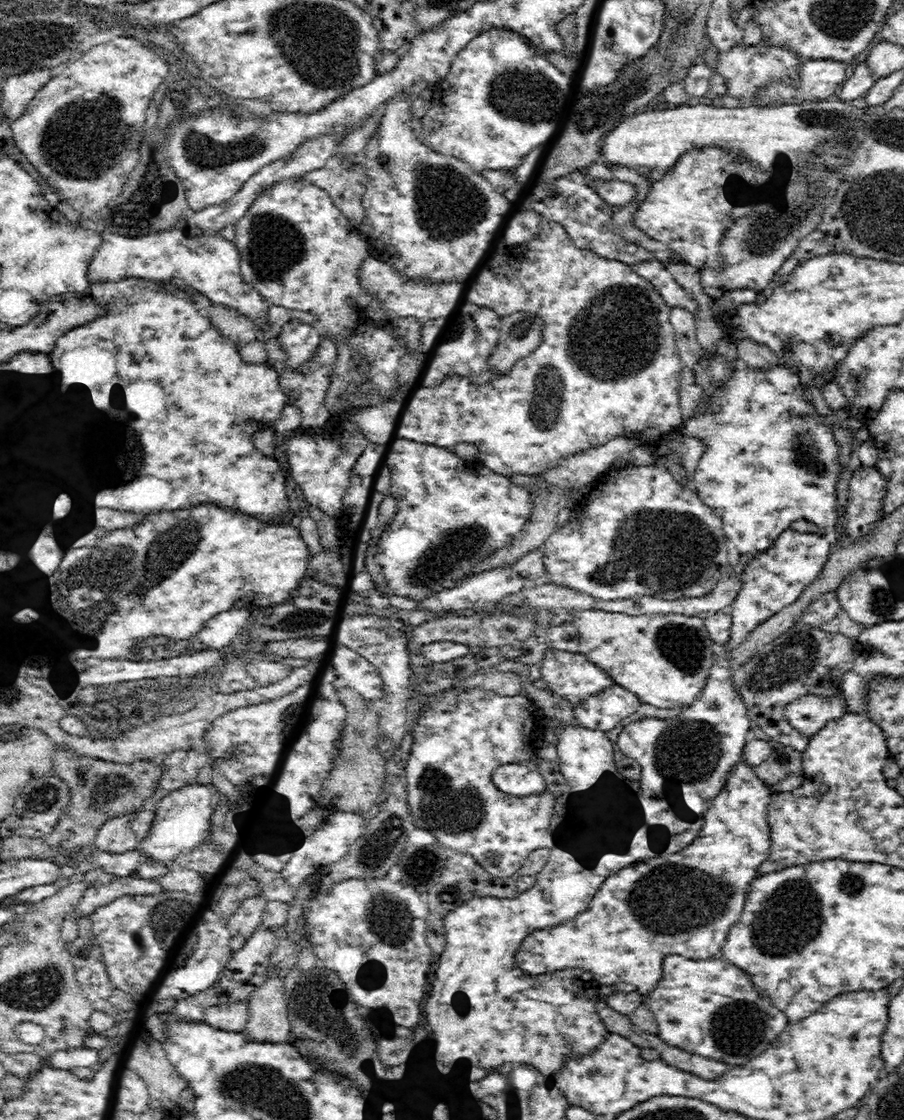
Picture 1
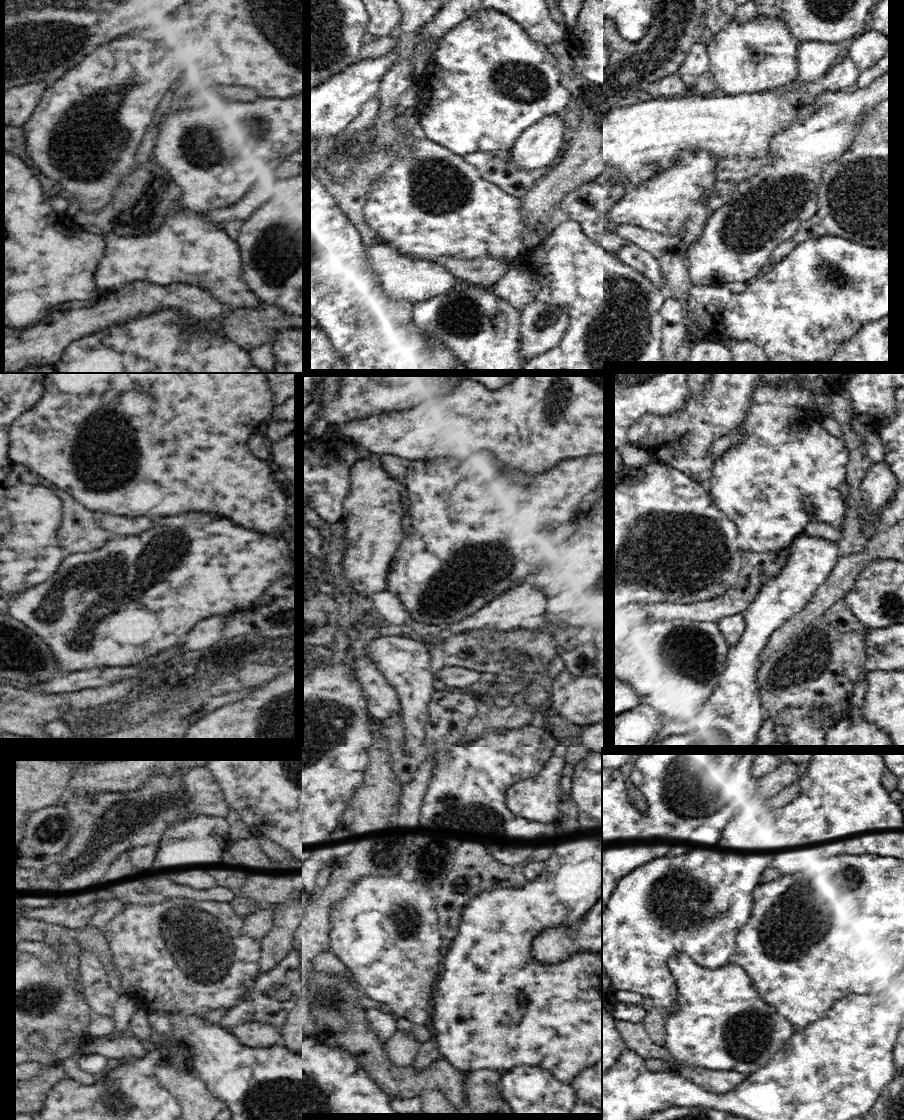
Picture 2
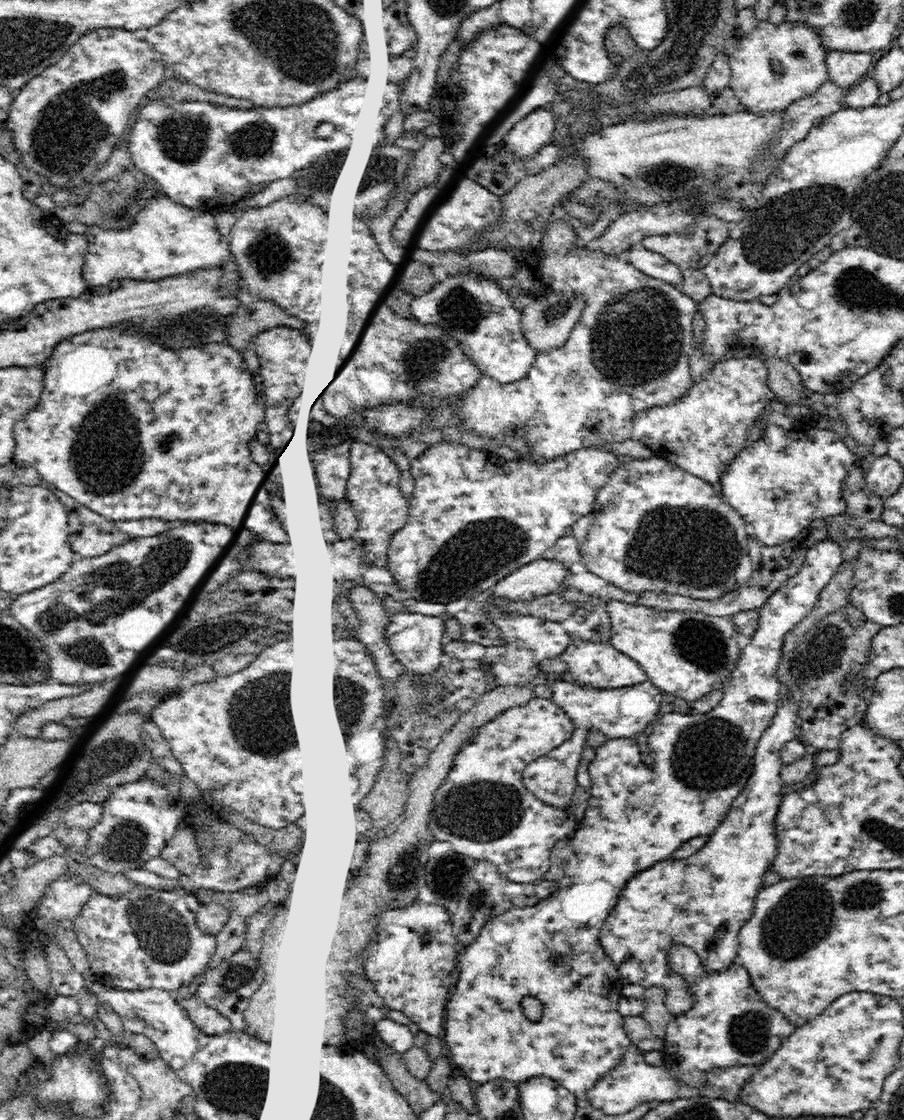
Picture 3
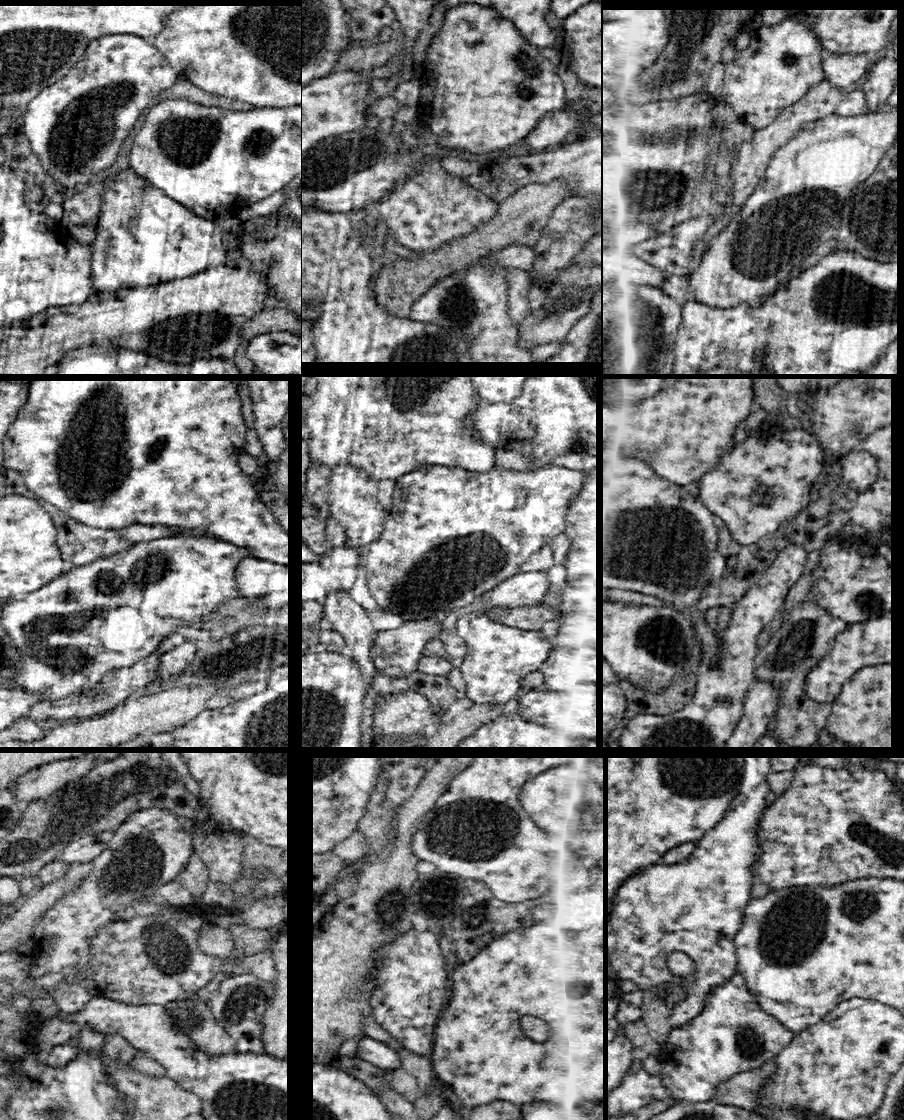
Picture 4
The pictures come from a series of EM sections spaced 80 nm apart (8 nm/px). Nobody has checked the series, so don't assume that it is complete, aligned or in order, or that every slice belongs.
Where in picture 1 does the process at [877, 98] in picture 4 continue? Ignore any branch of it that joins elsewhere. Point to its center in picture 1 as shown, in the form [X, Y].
[886, 57]

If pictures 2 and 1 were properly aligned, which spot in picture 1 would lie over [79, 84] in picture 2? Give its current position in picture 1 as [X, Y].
[74, 80]

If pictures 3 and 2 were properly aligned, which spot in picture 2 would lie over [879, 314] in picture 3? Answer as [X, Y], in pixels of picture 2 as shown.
[850, 302]

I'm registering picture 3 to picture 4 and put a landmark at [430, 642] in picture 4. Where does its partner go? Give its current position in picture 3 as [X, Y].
[454, 628]

